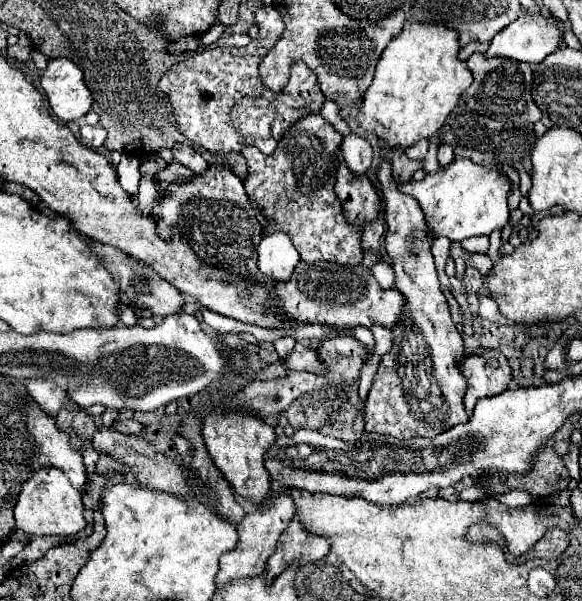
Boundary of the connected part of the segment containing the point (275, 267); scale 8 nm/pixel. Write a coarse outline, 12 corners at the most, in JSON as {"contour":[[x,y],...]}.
{"contour":[[263,235],[259,271],[289,281],[299,253],[291,237]]}

